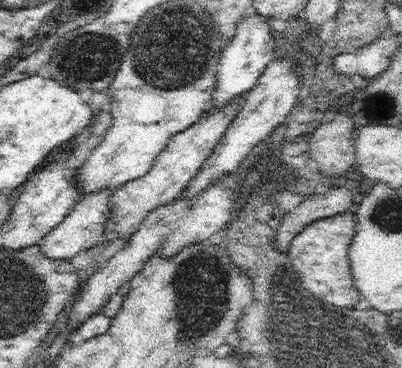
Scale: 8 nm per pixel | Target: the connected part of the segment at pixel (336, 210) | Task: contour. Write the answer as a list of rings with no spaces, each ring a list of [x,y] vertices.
[[[339,187],[338,189],[324,188],[321,194],[312,194],[282,217],[274,237],[275,250],[281,254],[289,251],[291,239],[301,233],[309,223],[331,217],[354,209],[353,195],[355,193]]]

